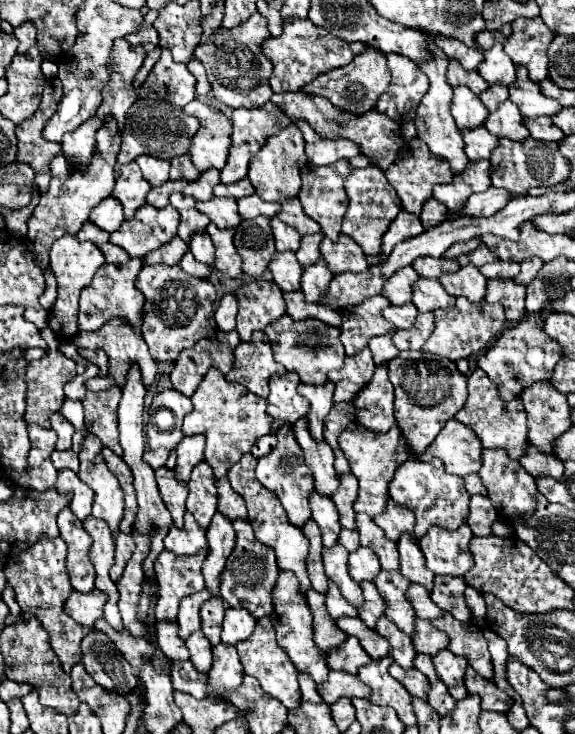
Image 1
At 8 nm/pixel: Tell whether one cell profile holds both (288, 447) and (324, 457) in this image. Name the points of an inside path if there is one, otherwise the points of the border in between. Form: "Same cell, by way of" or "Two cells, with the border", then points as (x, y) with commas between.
Two cells, with the border (292, 426), (296, 440), (304, 453), (305, 465), (311, 470), (315, 484), (315, 493)

